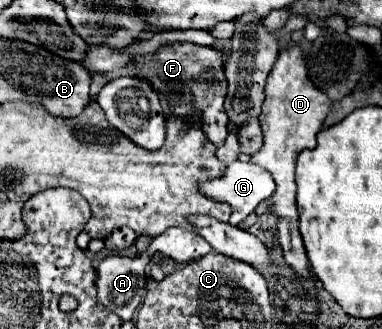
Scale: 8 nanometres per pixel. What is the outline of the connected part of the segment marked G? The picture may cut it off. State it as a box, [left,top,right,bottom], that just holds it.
[197,160,275,226]

